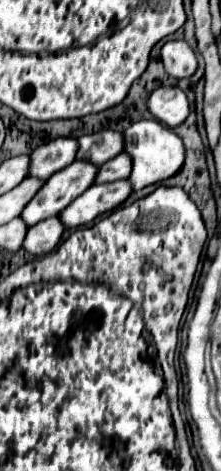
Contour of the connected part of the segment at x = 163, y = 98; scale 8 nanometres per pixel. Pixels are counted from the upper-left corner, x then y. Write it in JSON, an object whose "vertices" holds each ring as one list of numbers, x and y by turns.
{"vertices":[[163,85,157,87,149,97,147,97,147,109,149,113,161,121,167,127,177,127,185,121,185,117,189,115,189,103,185,93,175,87,175,85]]}

